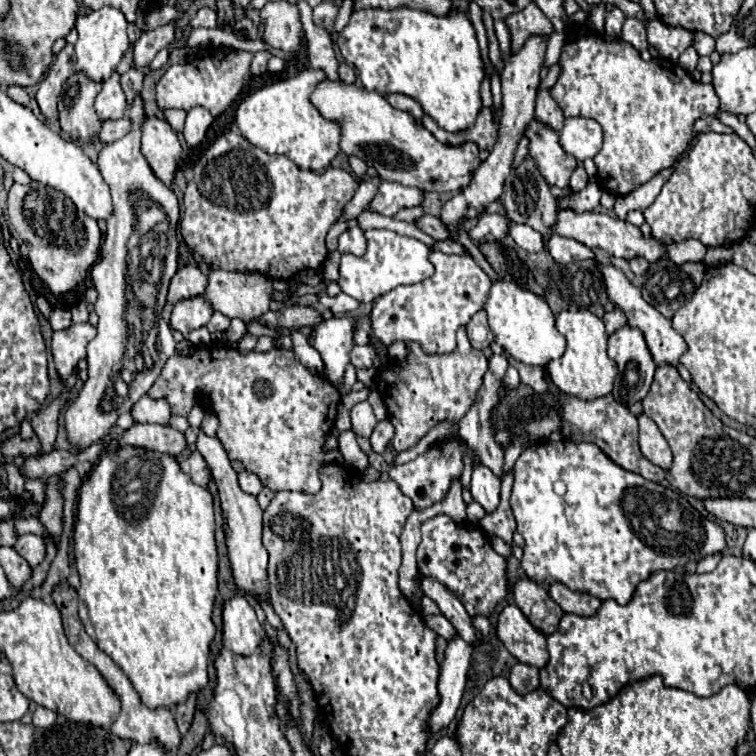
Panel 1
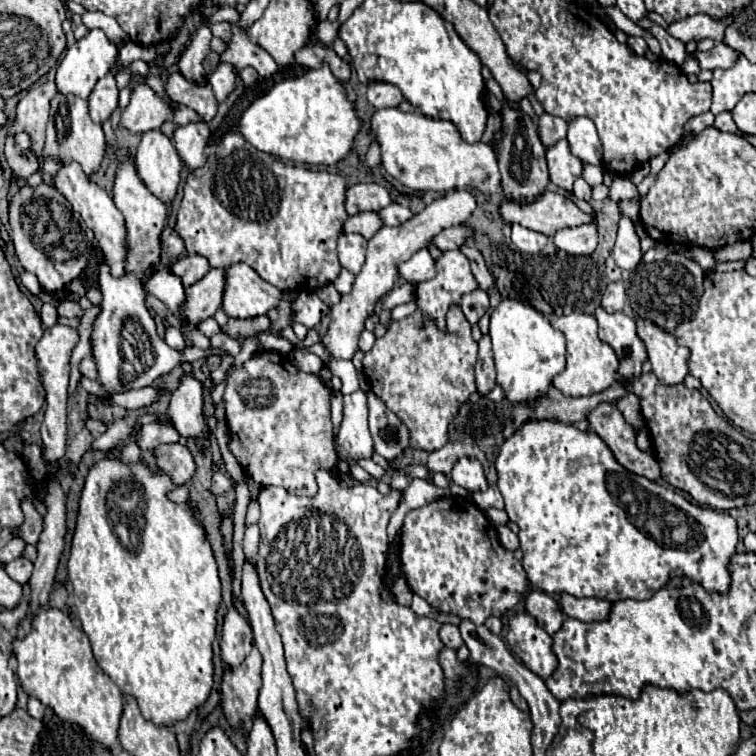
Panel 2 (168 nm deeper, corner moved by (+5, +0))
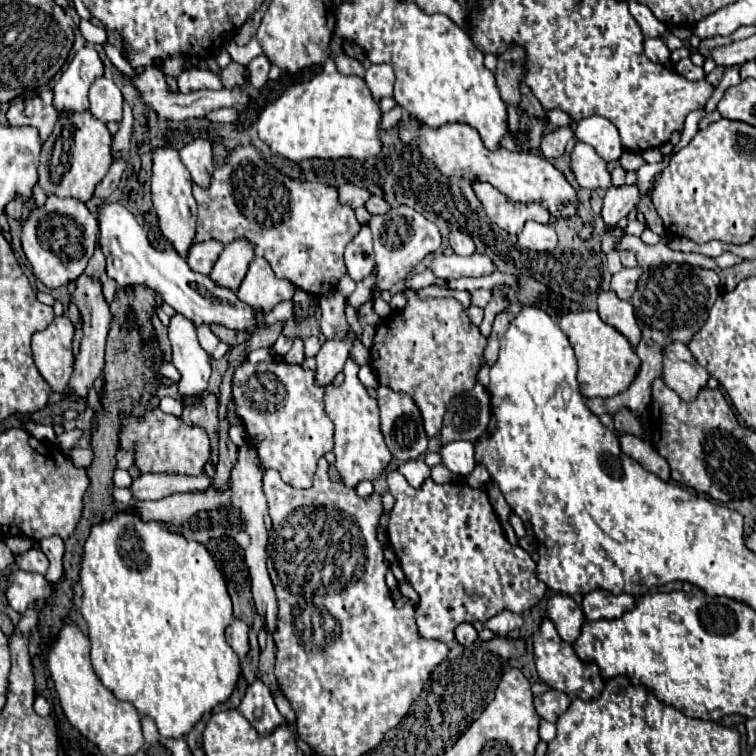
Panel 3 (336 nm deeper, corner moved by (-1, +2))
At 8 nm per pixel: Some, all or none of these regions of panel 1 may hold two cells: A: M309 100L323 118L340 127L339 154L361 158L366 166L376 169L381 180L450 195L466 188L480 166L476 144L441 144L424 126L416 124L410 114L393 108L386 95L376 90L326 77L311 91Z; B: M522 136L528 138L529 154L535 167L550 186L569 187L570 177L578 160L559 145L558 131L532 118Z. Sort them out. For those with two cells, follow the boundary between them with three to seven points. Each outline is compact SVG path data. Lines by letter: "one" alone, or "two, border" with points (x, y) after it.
A: one
B: one

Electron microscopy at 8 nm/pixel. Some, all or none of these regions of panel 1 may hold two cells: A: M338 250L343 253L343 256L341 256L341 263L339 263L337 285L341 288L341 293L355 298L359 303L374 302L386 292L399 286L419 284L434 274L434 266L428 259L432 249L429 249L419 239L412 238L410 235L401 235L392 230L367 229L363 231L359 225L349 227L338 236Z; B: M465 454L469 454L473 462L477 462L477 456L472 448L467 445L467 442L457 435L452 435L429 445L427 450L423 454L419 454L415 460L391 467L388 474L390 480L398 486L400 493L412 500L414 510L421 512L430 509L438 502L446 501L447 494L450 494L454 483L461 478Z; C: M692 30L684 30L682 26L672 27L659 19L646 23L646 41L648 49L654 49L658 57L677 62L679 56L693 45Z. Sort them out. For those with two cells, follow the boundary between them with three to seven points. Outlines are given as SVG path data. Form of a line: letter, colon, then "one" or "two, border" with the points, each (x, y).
A: two, border (364, 231), (365, 248), (363, 252), (361, 254), (343, 253)
B: one
C: one

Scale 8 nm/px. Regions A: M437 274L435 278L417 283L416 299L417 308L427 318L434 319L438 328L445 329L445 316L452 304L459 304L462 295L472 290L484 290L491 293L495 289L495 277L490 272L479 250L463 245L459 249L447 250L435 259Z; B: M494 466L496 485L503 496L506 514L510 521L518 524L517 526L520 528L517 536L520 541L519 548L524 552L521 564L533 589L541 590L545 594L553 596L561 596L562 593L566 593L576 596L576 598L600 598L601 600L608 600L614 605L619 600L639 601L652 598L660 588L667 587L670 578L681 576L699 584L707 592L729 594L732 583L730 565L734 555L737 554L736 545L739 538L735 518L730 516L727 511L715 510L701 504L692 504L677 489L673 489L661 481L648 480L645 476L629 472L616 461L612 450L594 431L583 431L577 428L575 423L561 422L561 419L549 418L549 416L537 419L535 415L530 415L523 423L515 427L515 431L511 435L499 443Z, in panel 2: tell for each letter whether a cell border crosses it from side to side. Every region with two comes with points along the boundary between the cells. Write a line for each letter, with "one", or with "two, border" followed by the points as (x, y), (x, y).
A: two, border (458, 249), (471, 263), (473, 279), (479, 288)
B: one

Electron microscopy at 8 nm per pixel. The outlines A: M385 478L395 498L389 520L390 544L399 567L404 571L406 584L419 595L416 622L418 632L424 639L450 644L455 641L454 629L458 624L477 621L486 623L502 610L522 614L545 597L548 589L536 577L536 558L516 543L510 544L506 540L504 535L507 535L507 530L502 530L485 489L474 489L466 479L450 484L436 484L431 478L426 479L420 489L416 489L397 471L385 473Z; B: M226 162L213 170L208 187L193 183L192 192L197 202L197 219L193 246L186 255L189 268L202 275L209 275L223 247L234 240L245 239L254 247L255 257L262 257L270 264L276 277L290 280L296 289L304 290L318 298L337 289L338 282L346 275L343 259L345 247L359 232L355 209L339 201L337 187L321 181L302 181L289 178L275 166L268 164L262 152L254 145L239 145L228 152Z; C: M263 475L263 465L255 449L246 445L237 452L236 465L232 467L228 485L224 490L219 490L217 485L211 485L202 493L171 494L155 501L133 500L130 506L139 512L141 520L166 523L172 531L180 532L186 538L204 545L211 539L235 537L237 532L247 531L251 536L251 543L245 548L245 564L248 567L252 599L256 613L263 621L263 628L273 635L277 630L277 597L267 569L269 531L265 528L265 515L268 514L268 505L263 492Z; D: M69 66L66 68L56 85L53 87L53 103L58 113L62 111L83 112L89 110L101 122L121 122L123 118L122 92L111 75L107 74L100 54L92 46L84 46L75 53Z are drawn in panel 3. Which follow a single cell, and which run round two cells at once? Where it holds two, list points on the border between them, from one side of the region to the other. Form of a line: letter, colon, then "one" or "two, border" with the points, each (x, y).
A: one
B: two, border (193, 244), (213, 238), (217, 239), (222, 247)
C: one
D: two, border (105, 75), (102, 74), (89, 87), (89, 109)

